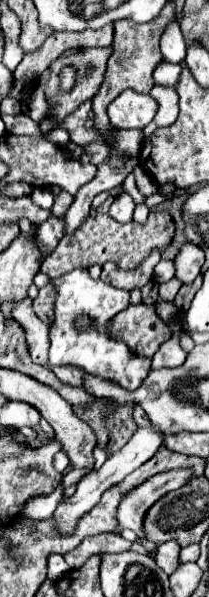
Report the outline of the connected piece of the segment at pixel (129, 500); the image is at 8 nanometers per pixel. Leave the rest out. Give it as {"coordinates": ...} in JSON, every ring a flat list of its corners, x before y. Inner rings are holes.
{"coordinates":[[173,469,173,471,157,473,155,477,149,477,141,485,127,491,123,495,119,507,117,507,119,527,133,529,139,537,143,537,141,523,143,523,143,517,145,517,147,509,159,497,163,497,165,493,169,493,173,489,179,489,179,485,183,485,191,477,193,477,193,473,187,473,187,469]]}

